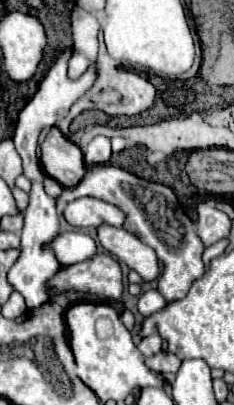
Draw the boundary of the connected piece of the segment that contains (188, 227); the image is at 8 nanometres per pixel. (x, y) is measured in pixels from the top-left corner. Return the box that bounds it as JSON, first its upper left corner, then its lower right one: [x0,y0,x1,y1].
[60,165,204,301]

